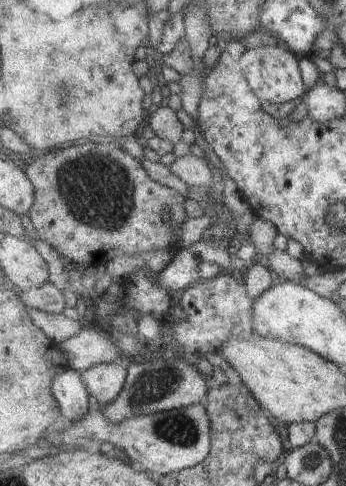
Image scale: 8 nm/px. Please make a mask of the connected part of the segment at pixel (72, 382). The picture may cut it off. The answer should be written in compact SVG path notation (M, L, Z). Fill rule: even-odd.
M65 370L55 377L53 391L66 422L82 420L89 413L92 395L77 370Z

